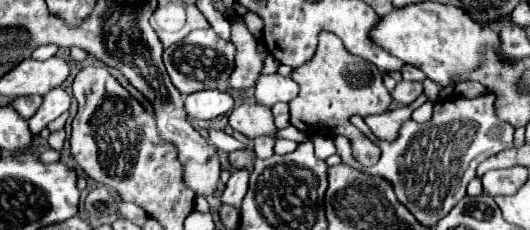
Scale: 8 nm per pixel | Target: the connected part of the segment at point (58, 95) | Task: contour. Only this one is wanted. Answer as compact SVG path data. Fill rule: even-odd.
M62 87L46 93L42 107L28 119L28 127L32 135L38 135L50 121L60 117L64 111L68 111L68 107L70 107L70 95Z

